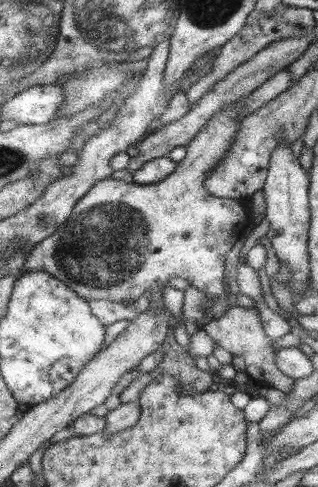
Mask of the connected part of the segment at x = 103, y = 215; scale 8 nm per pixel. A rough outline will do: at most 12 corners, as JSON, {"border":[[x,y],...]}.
{"border":[[224,108],[158,184],[96,183],[19,277],[88,301],[164,305],[180,276],[226,295],[250,199],[206,179],[242,121]]}

